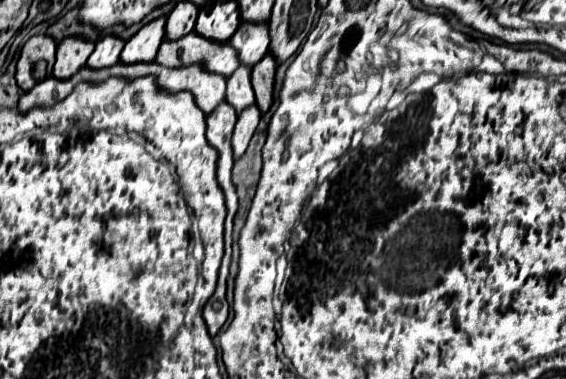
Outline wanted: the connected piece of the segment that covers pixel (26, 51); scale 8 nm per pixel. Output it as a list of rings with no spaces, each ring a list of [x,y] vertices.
[[[38,35],[28,39],[28,43],[24,45],[20,59],[18,59],[18,67],[16,67],[16,81],[20,85],[20,91],[24,93],[24,89],[32,89],[32,85],[36,85],[32,71],[34,71],[34,63],[44,59],[48,63],[46,75],[52,73],[52,65],[54,65],[54,53],[56,53],[56,43],[52,37],[48,35]]]

